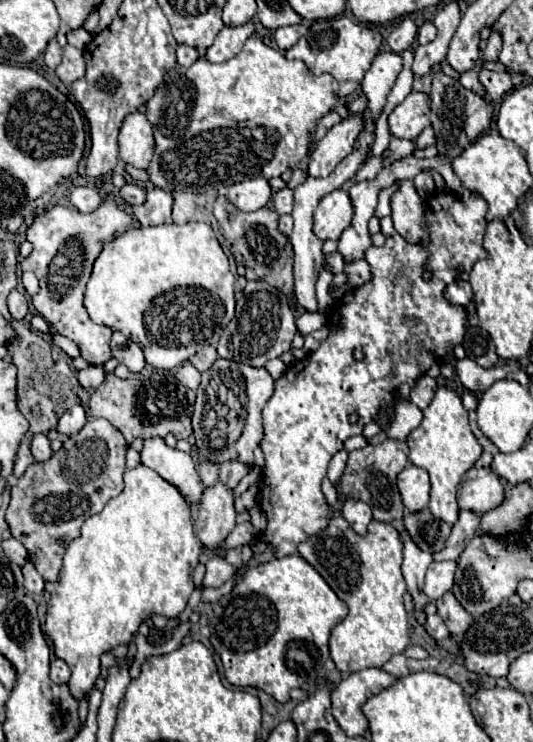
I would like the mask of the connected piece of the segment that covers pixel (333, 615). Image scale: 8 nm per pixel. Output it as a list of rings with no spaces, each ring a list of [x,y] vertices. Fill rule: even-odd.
[[[287,555],[287,557],[273,559],[273,561],[269,561],[269,563],[255,565],[255,567],[251,567],[251,569],[245,571],[243,579],[237,581],[237,585],[233,587],[231,597],[229,597],[225,609],[223,609],[221,619],[219,619],[217,625],[211,629],[211,645],[213,645],[215,651],[219,653],[221,663],[223,663],[223,669],[225,669],[225,677],[227,677],[227,681],[229,681],[231,685],[235,685],[235,687],[249,687],[249,685],[251,685],[251,687],[263,689],[265,693],[269,693],[271,697],[275,697],[279,703],[285,703],[285,701],[289,701],[289,691],[291,691],[291,689],[295,689],[295,687],[307,687],[307,689],[309,689],[309,687],[315,685],[315,681],[317,681],[321,675],[325,675],[325,661],[329,659],[329,645],[327,645],[329,633],[331,633],[331,629],[333,629],[339,621],[343,621],[345,617],[347,617],[347,605],[335,595],[335,591],[323,581],[323,577],[321,577],[311,565],[307,565],[307,561],[303,561],[303,557],[299,557],[299,555]]]

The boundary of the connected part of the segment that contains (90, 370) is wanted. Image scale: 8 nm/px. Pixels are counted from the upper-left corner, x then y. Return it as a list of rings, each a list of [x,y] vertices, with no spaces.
[[[89,365],[89,367],[85,367],[83,371],[79,371],[77,377],[79,377],[79,383],[81,383],[87,391],[95,391],[95,389],[103,383],[105,371],[103,371],[103,367]]]

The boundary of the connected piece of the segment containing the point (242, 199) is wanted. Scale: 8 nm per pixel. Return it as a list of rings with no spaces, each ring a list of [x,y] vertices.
[[[263,177],[249,179],[239,185],[235,183],[229,187],[227,193],[227,199],[241,211],[257,211],[267,205],[269,197],[271,197],[271,187]]]

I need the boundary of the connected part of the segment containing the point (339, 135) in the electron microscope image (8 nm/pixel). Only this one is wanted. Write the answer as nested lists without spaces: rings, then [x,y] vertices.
[[[351,115],[339,125],[331,127],[309,155],[309,177],[327,177],[339,165],[339,161],[351,153],[355,137],[361,133],[361,129],[363,115]]]

